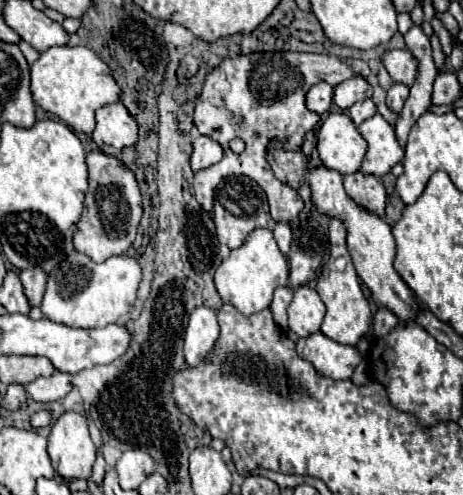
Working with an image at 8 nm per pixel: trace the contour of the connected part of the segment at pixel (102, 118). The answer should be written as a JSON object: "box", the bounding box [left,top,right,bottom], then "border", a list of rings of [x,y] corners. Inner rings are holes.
{"box":[93,102,139,156],"border":[[[121,102],[99,108],[95,118],[97,126],[93,130],[93,142],[99,150],[109,156],[121,156],[123,148],[135,148],[139,140],[137,122]]]}

